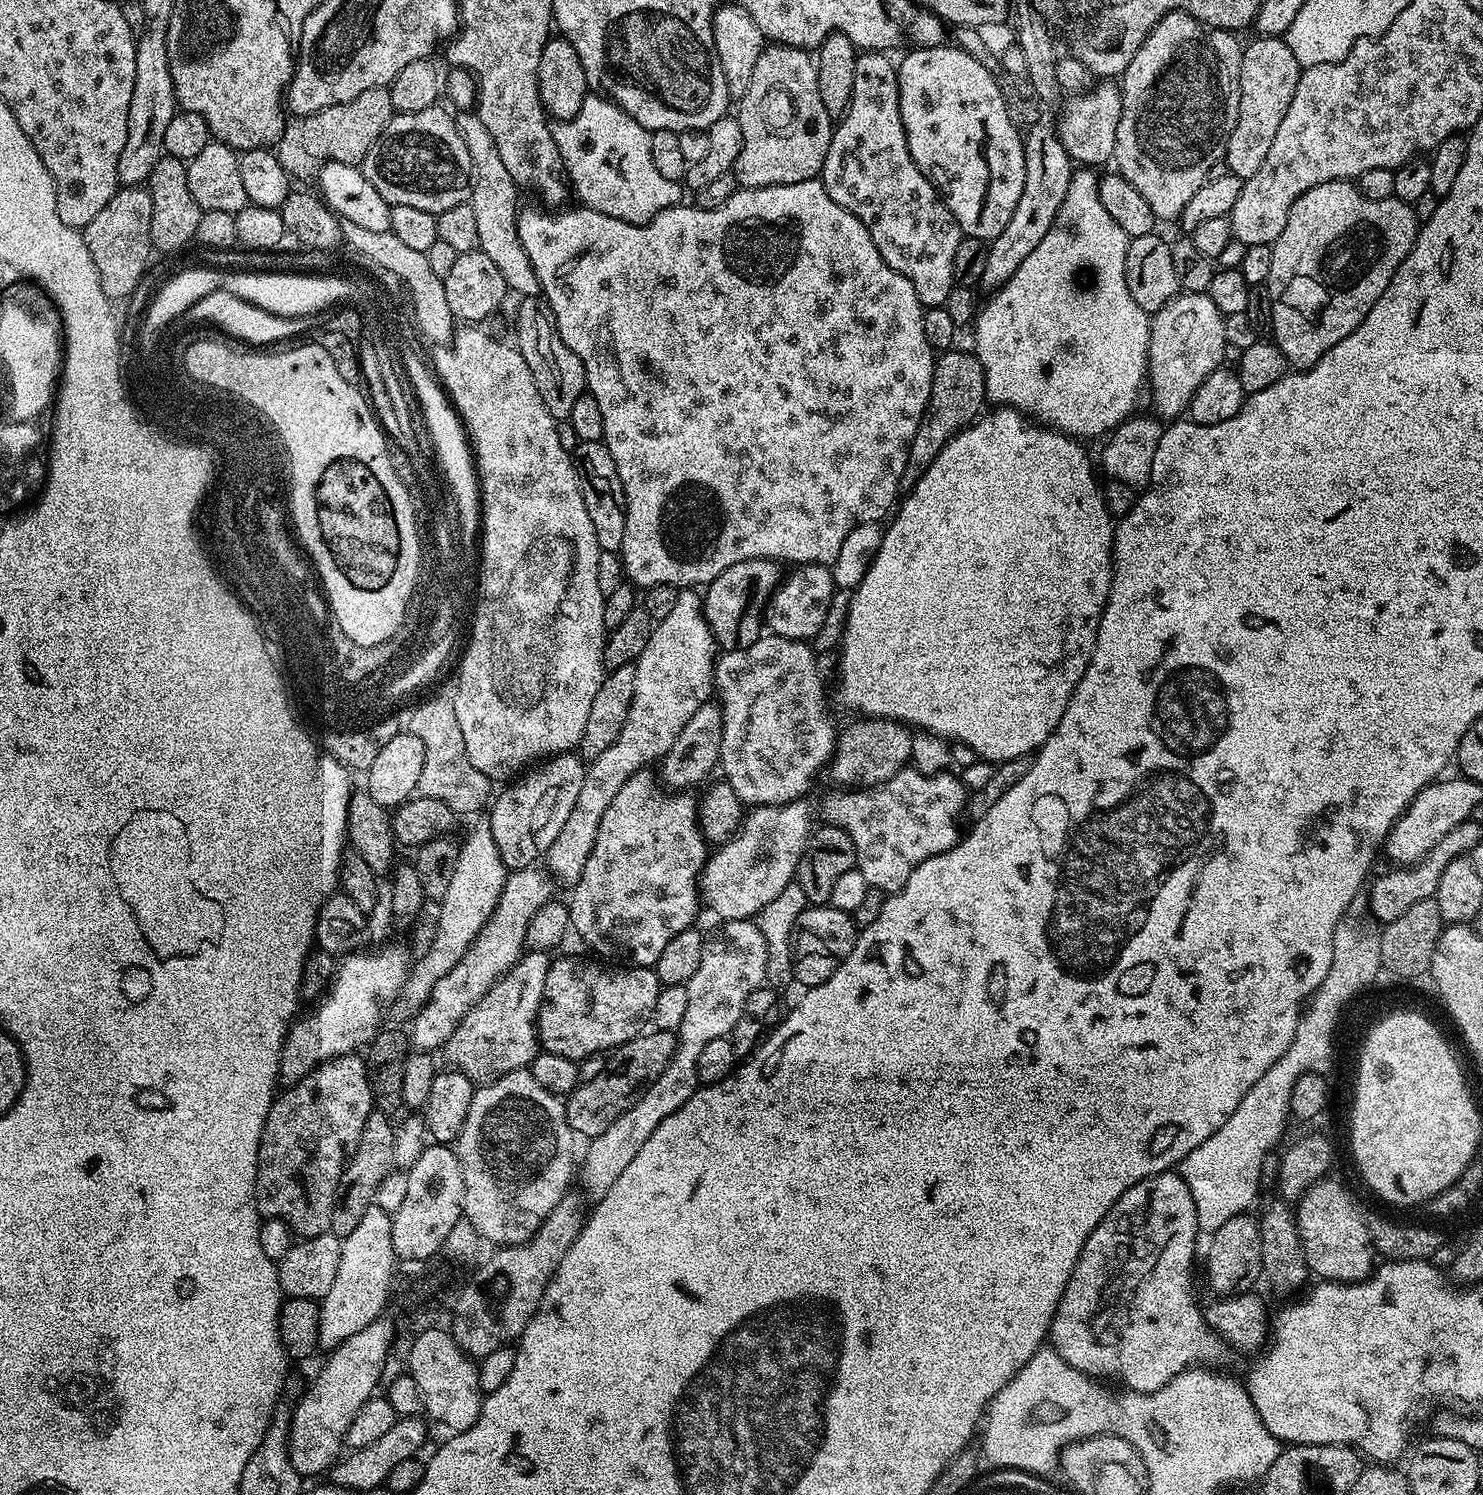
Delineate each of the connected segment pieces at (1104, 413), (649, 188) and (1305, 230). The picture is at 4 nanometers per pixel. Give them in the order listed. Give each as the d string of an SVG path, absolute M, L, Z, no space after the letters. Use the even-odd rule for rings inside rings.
M1084 166L1072 173L1070 188L1066 190L1066 198L1062 202L1058 217L1059 223L1061 225L1064 223L1069 229L1060 228L1061 226L1052 227L1046 234L1046 238L1042 238L1042 242L1038 242L1038 246L1034 246L1034 251L1026 257L1026 262L1022 262L1022 266L1018 266L1016 273L1001 288L996 289L987 297L988 305L985 308L983 305L979 309L974 321L974 329L976 328L974 354L980 360L986 378L985 397L993 405L1015 408L1016 411L1024 413L1033 421L1055 431L1066 432L1073 438L1107 437L1108 433L1129 419L1137 411L1136 399L1140 396L1140 387L1142 389L1145 387L1148 375L1150 316L1149 313L1142 310L1142 306L1138 306L1138 302L1134 302L1134 298L1130 298L1130 289L1126 287L1126 250L1130 238L1126 234L1126 230L1122 230L1122 226L1118 226L1118 222L1114 222L1114 218L1110 218L1106 206L1102 206L1100 182L1097 173L1092 172L1095 171L1091 167Z
M599 94L585 96L580 112L570 120L561 120L552 128L552 137L558 146L558 154L562 154L564 169L568 175L571 191L581 205L590 210L598 210L598 214L606 214L610 218L618 218L631 224L648 224L656 215L667 208L674 208L681 203L681 185L670 178L662 178L654 166L654 158L650 158L650 138L652 133L643 128L638 121L630 118L613 100Z
M1350 180L1324 182L1296 199L1286 218L1286 230L1271 244L1274 258L1266 285L1272 303L1270 332L1293 369L1312 368L1330 346L1338 346L1342 338L1358 330L1362 318L1374 310L1374 302L1382 298L1386 286L1390 286L1390 278L1394 278L1398 266L1402 266L1406 254L1416 244L1420 226L1413 205L1395 198L1366 198Z

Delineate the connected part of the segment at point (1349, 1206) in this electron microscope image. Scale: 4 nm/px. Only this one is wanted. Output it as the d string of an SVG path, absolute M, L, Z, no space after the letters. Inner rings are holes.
M1332 1179L1319 1180L1300 1197L1294 1208L1296 1225L1311 1275L1324 1282L1354 1284L1372 1275L1378 1256L1372 1246L1368 1220L1360 1213L1351 1190Z

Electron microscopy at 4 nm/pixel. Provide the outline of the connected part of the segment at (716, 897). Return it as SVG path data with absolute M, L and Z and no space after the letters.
M795 800L782 805L762 804L753 807L745 815L744 823L735 836L725 844L719 845L704 863L704 872L700 875L700 894L706 908L709 908L714 915L720 916L721 921L752 920L758 917L770 902L786 890L788 884L795 881L796 868L800 864L813 831L812 808L804 800Z

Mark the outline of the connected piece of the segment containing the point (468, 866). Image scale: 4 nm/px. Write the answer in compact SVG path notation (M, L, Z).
M483 834L463 841L454 878L450 878L450 890L446 890L443 900L438 904L438 919L444 923L444 940L440 940L440 944L444 944L444 948L452 948L452 956L464 956L464 951L474 942L496 908L505 879L506 869L492 836Z

